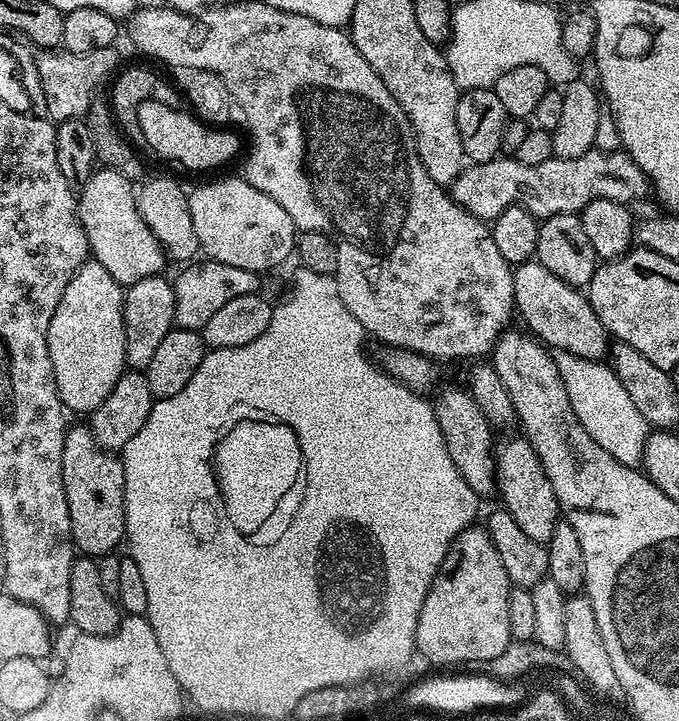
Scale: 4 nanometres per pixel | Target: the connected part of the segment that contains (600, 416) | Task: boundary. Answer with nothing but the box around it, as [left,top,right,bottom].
[554,351,626,464]

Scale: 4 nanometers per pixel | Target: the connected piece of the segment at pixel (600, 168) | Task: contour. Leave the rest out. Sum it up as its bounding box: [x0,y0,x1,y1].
[450,148,650,222]

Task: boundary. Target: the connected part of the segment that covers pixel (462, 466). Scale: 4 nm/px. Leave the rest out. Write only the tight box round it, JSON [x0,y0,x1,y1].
[434,388,496,498]

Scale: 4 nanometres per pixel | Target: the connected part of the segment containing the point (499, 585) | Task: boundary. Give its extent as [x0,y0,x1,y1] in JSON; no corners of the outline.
[416,526,514,666]

